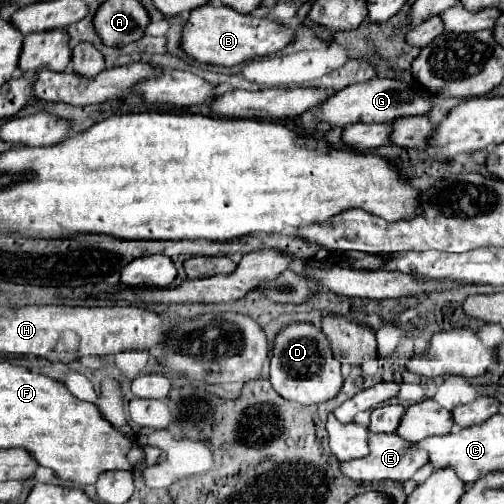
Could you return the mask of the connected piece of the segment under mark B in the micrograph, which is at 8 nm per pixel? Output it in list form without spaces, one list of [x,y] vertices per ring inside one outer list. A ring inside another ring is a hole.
[[[204,5],[190,11],[190,17],[180,35],[180,47],[198,63],[238,65],[254,57],[266,57],[280,51],[292,41],[292,31],[284,25],[256,15],[242,15],[226,5]]]

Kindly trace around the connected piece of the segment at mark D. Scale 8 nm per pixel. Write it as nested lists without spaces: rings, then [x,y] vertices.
[[[292,323],[278,333],[270,359],[270,383],[278,395],[300,405],[318,405],[340,393],[340,363],[334,359],[328,339],[320,327],[312,323]]]

